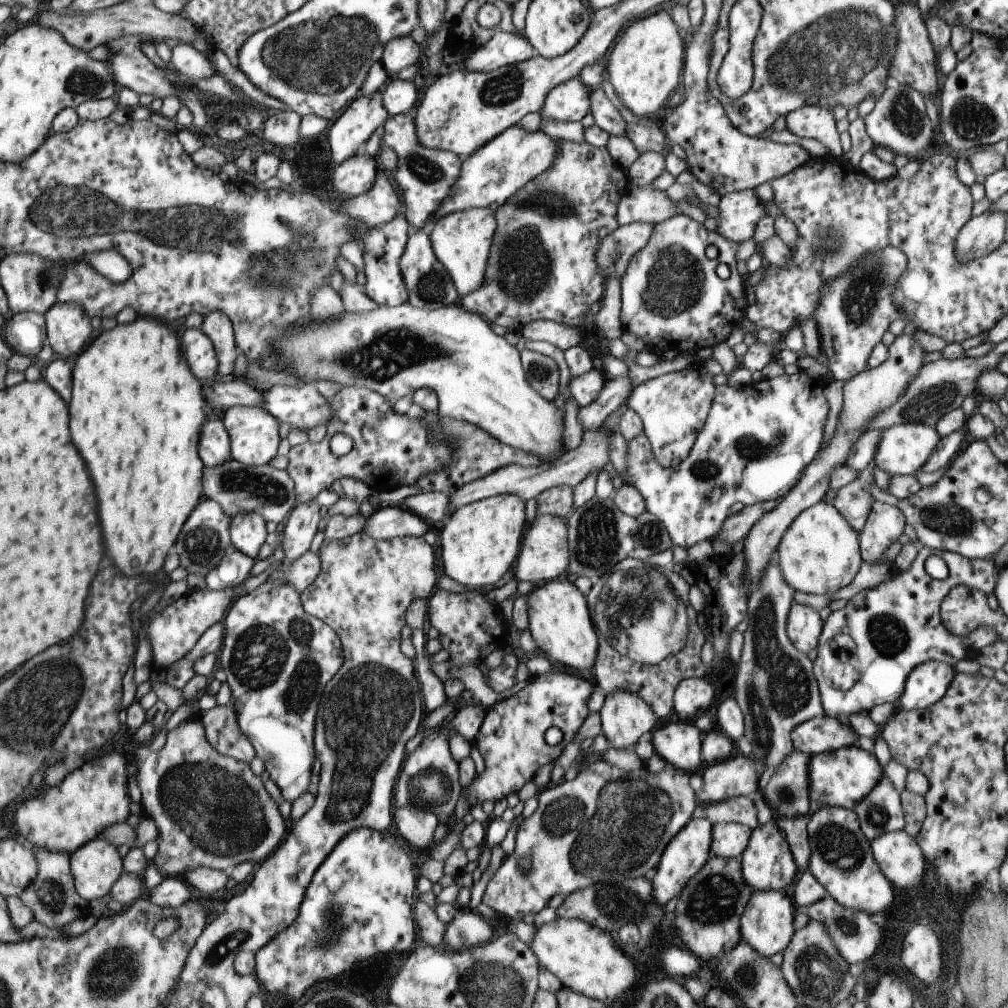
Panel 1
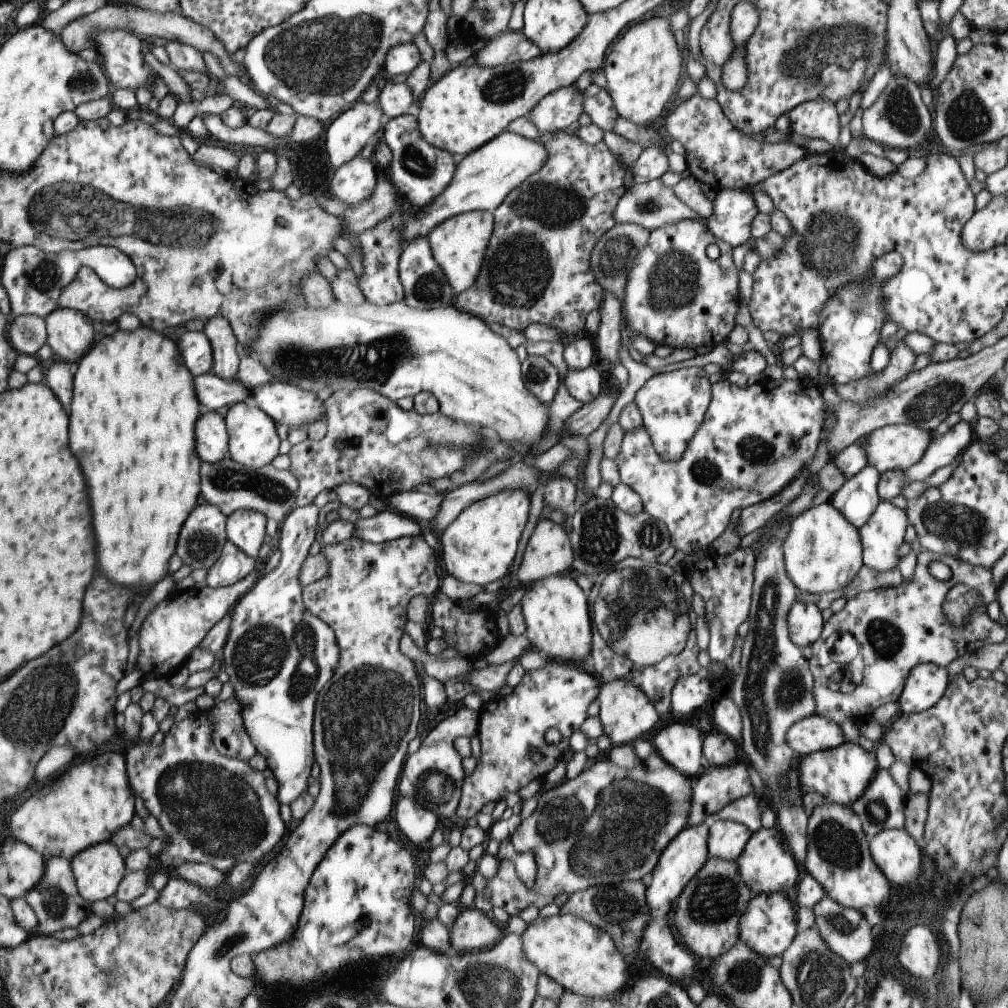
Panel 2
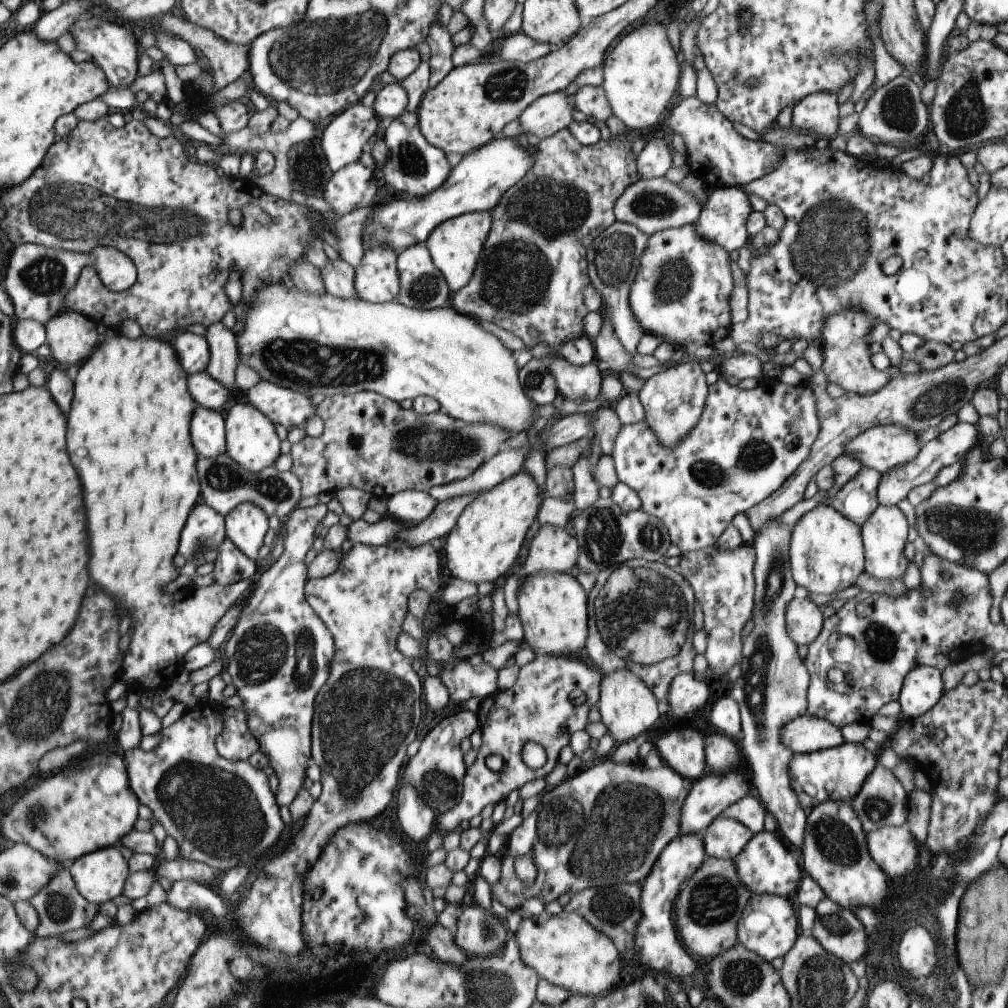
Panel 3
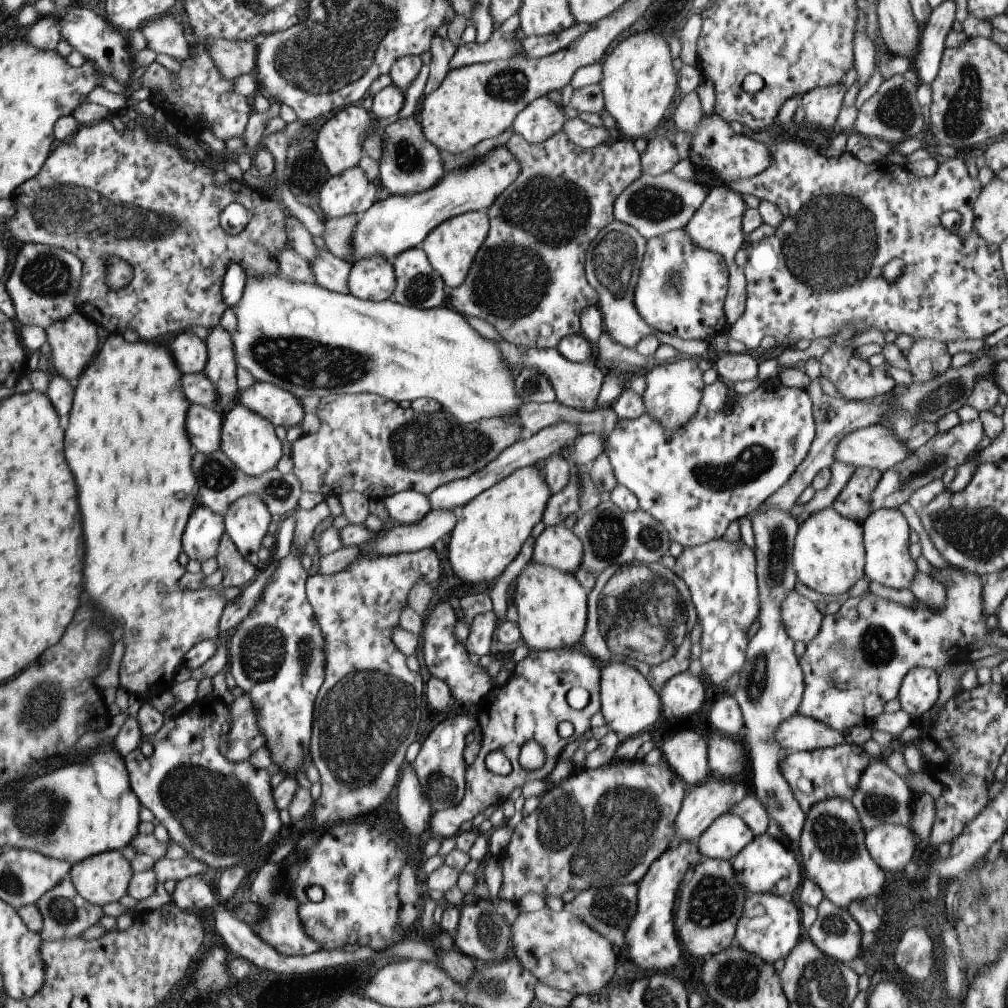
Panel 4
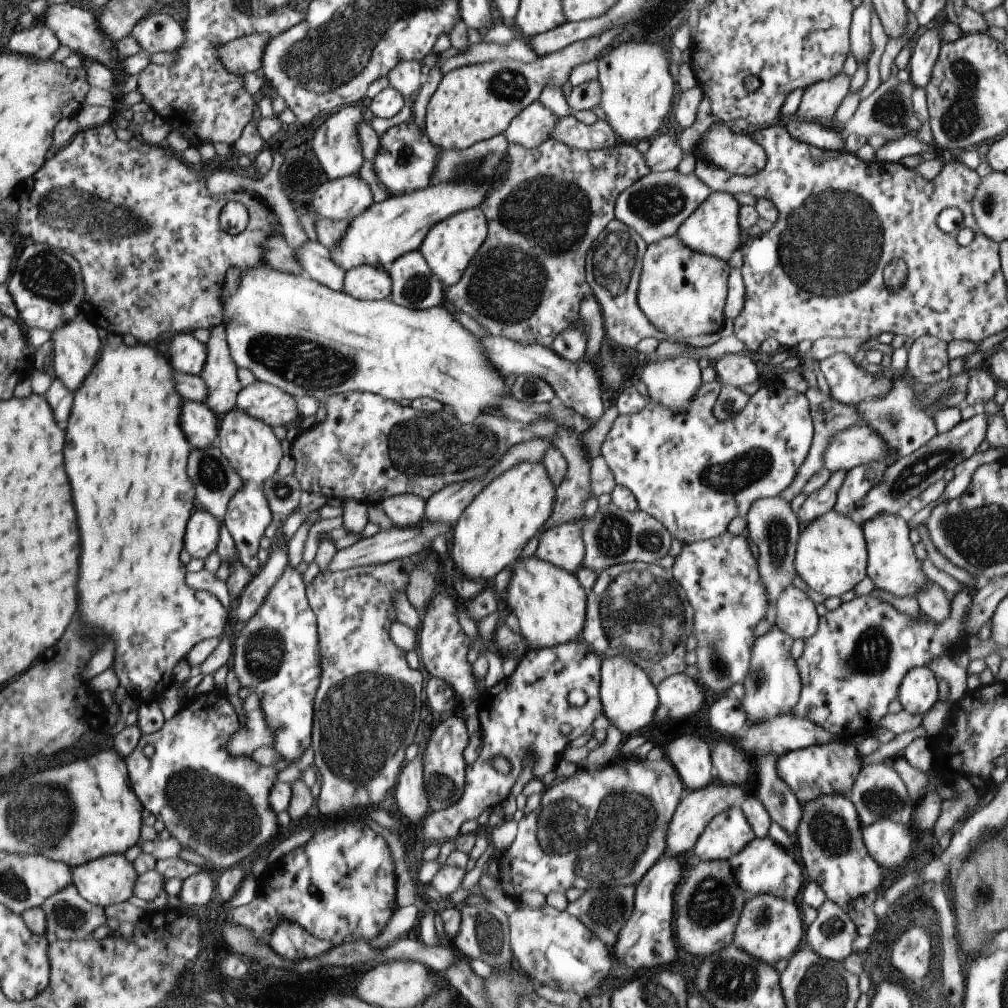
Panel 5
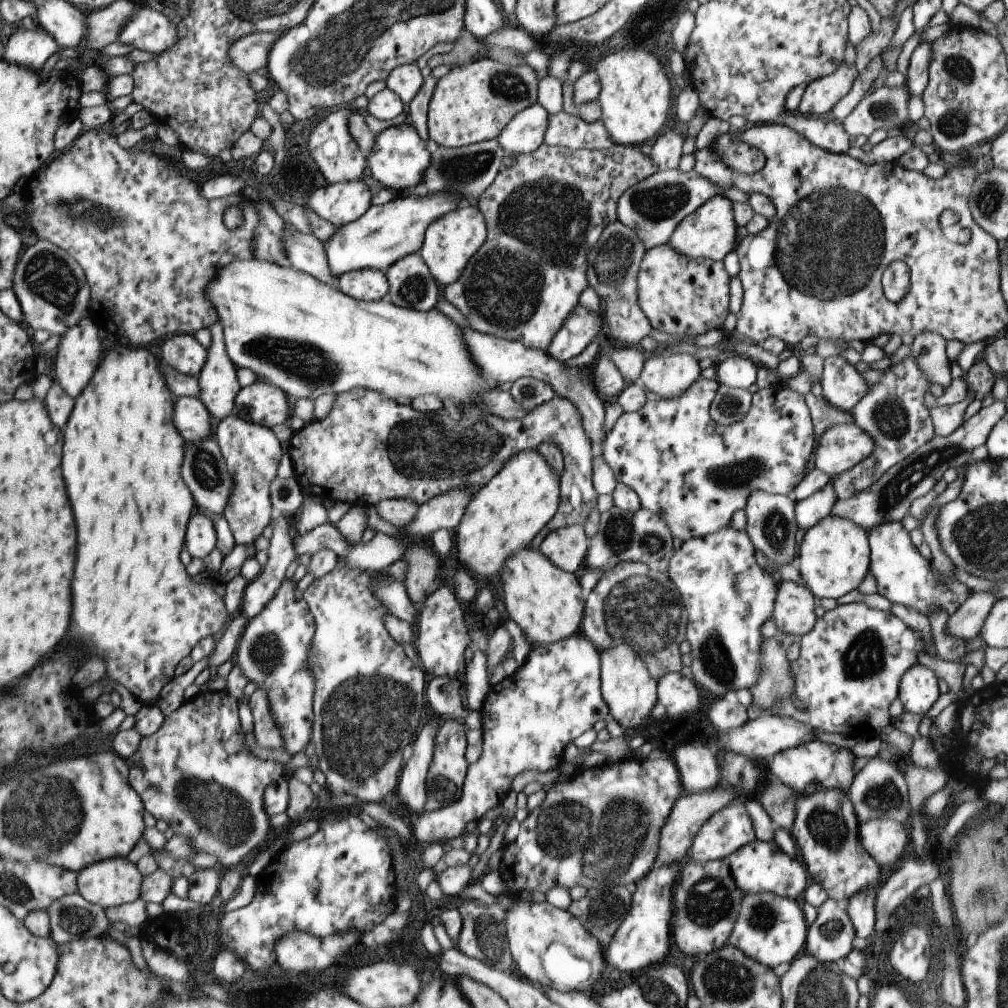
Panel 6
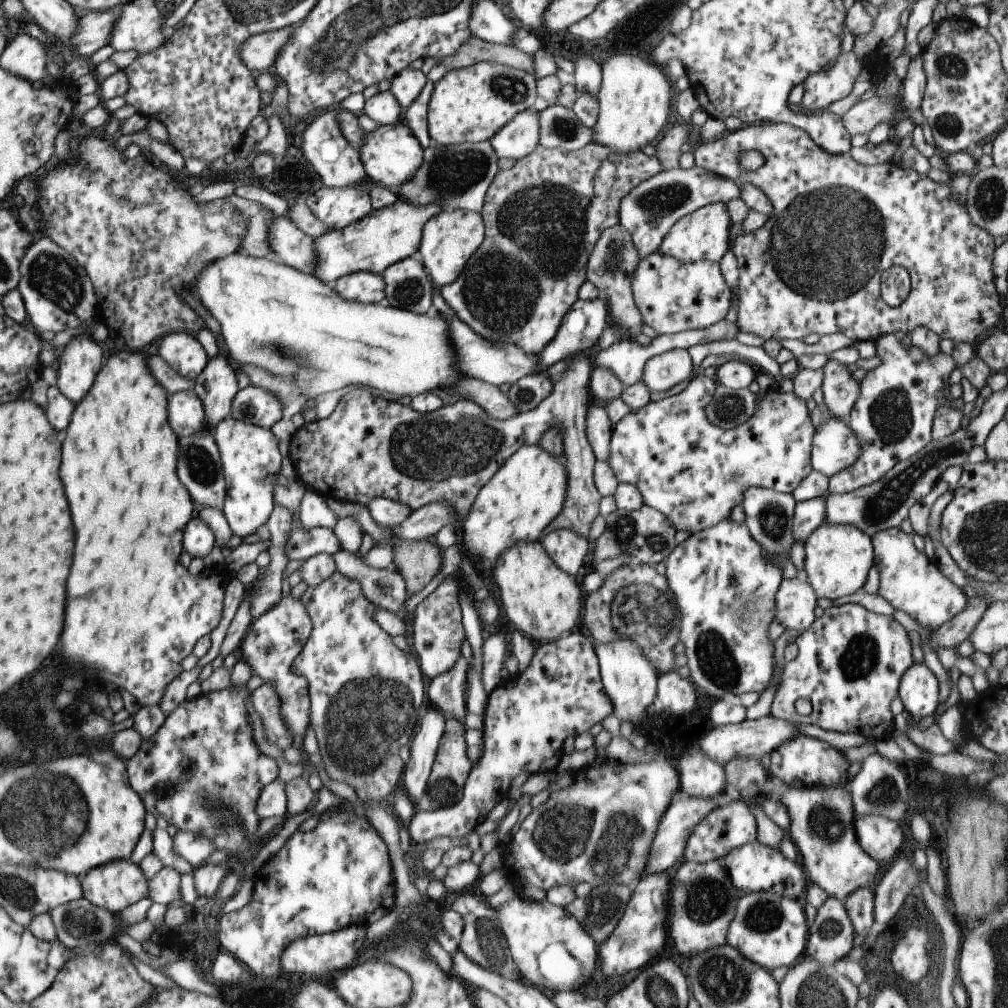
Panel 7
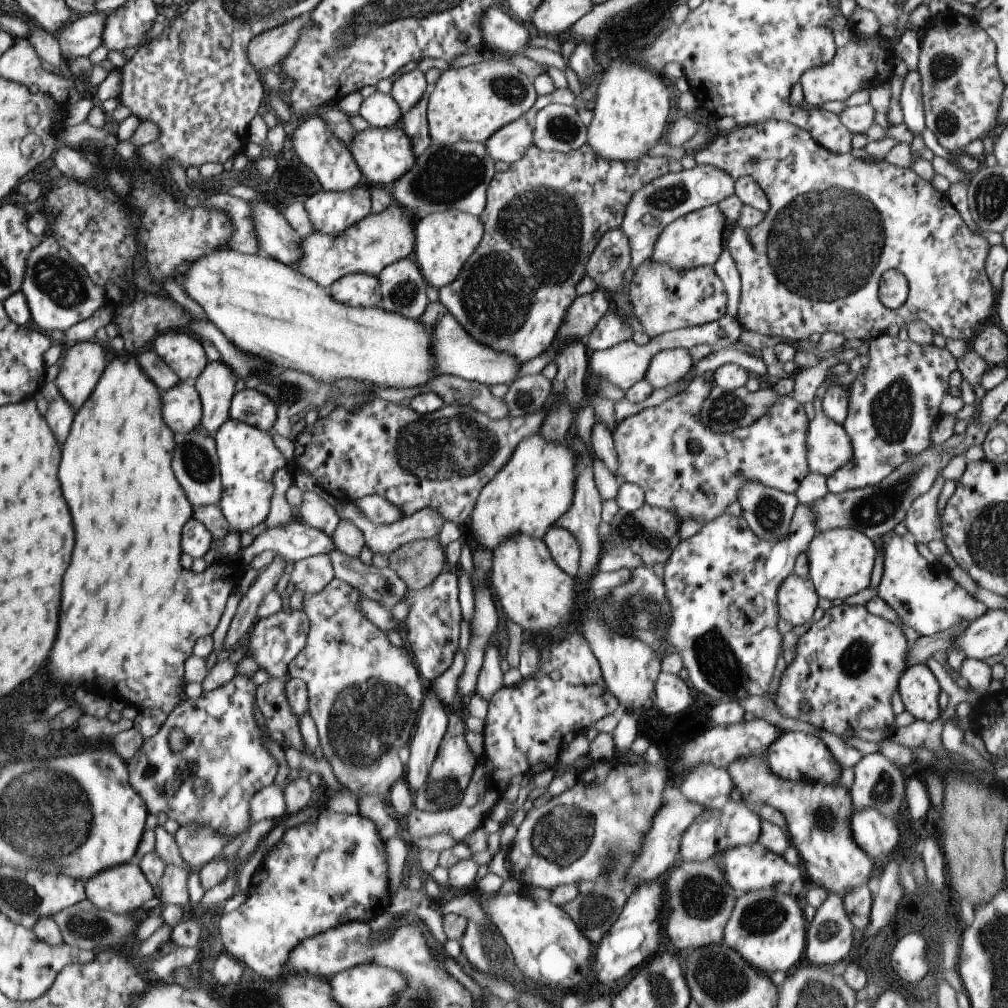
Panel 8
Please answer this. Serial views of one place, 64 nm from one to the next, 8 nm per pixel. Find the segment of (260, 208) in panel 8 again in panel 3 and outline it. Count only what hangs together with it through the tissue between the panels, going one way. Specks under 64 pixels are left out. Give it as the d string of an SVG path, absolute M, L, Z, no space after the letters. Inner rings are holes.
M329 260L320 272L328 293L343 299L360 299L353 283L354 269L347 262Z

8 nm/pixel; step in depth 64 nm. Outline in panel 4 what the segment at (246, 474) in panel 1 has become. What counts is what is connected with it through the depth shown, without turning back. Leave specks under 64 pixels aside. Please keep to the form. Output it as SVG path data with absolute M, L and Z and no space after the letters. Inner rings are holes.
M220 449L216 453L194 454L192 466L194 466L194 476L198 478L198 484L200 484L200 498L196 502L210 508L216 514L224 516L234 501L247 495L260 497L271 516L276 514L281 519L292 515L298 509L298 500L303 490L301 482L293 472L282 474L277 467L274 467L260 476L251 477L234 466L234 463Z

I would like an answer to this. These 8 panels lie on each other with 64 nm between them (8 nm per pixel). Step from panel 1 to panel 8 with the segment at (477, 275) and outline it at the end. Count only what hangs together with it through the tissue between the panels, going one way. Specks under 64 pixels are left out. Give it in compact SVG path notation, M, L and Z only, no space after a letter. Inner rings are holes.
M452 210L434 212L418 218L418 222L415 224L414 254L416 254L416 264L427 280L427 284L441 289L454 282L483 236L481 217L472 213Z

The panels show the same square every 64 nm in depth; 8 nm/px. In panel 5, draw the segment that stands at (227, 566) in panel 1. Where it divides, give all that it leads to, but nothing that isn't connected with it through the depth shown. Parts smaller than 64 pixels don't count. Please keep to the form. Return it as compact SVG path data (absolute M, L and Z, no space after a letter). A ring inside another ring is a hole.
M221 526L217 549L215 550L221 558L222 564L229 564L229 577L225 580L232 601L236 601L244 587L251 581L253 574L241 563L237 554L234 539L230 531Z

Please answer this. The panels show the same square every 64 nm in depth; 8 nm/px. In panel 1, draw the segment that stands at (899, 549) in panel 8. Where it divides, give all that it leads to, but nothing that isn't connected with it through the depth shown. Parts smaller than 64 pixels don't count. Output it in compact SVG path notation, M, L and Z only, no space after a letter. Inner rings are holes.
M875 501L858 540L863 562L876 564L904 532L905 518L896 505Z

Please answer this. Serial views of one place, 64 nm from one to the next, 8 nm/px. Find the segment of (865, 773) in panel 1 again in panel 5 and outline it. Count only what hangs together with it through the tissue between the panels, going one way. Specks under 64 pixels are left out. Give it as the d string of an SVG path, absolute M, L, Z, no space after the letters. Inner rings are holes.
M839 741L809 746L778 756L778 776L793 790L803 807L822 795L841 794L849 798L856 777L862 770L862 756L856 745Z

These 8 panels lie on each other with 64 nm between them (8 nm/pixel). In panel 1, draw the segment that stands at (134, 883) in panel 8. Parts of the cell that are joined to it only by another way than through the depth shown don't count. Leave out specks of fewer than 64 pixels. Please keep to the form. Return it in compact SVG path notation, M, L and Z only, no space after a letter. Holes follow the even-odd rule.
M94 837L69 855L76 892L88 902L109 894L115 880L123 873L123 858L115 845Z

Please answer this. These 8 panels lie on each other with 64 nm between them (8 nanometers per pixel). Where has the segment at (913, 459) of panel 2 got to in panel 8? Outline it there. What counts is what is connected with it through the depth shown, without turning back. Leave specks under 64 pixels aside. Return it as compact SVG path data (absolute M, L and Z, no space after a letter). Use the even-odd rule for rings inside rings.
M814 398L815 417L807 432L807 463L810 473L834 474L853 458L853 442L843 427L828 418L820 398Z

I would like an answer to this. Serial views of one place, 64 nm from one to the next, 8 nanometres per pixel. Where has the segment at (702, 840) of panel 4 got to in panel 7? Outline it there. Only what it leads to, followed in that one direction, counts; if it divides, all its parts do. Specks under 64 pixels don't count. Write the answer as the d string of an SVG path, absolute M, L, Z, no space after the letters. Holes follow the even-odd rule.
M744 800L729 801L724 807L714 809L703 818L688 837L684 860L705 863L716 859L723 860L732 850L757 840L757 824L751 804Z

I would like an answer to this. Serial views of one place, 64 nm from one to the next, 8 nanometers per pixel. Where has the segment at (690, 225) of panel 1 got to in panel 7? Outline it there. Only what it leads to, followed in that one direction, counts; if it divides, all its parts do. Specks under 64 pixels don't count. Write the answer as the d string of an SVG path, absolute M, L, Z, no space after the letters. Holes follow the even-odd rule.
M654 251L643 258L631 281L633 299L643 316L643 322L660 335L711 327L726 318L733 300L719 262L681 263L662 251Z

